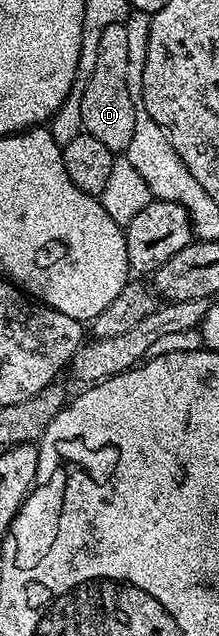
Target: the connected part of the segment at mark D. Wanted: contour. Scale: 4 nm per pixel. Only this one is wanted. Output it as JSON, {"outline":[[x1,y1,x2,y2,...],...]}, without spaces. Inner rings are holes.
{"outline":[[110,23,105,29,105,33,101,33,101,41,97,48,97,65,93,65,93,73,81,87,82,130,88,135,97,137,97,141,101,141,101,145,105,145,105,149,116,153,126,152,129,141,133,141,133,121,135,120,136,109,129,97,129,89,127,88,129,52,126,28,126,23]]}

